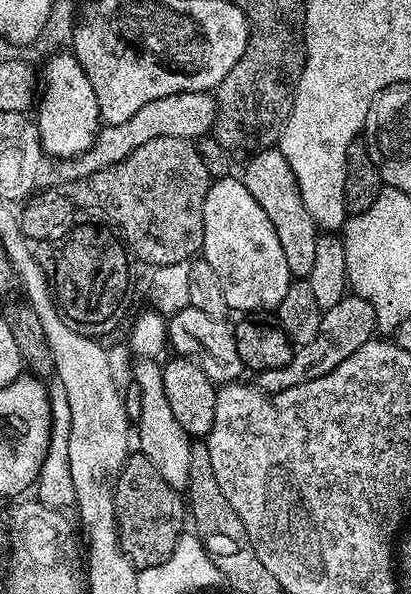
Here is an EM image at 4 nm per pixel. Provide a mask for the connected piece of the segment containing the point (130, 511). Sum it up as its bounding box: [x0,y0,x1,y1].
[114,456,188,568]

